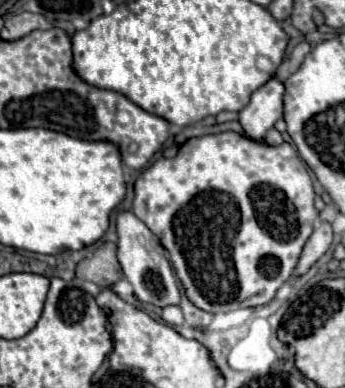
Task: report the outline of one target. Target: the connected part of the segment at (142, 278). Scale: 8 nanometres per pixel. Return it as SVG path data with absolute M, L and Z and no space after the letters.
M120 211L116 215L116 233L118 233L118 261L122 265L124 277L134 285L134 293L142 303L152 303L156 307L178 305L180 289L174 281L174 273L170 261L166 259L166 251L156 239L156 235L130 211Z

